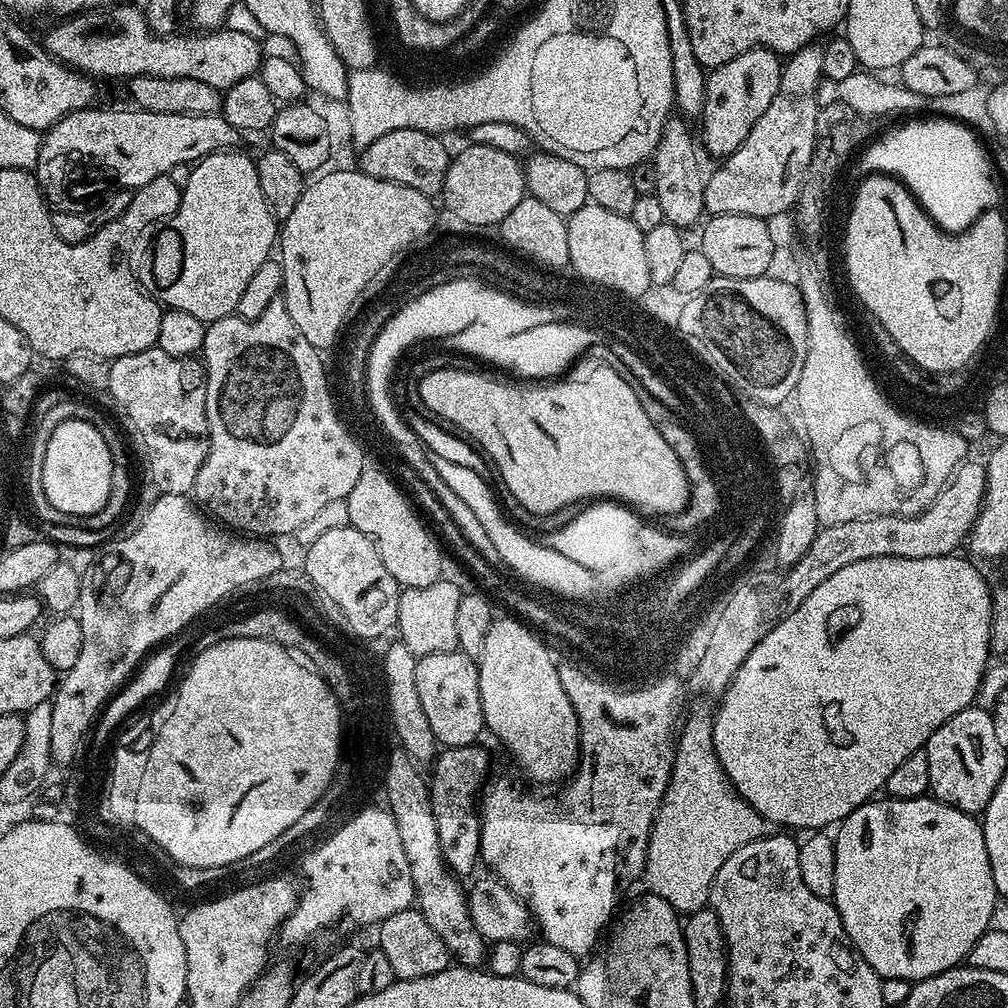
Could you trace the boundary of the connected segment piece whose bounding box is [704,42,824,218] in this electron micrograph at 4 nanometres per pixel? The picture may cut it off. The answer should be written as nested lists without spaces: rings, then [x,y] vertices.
[[[819,43],[807,44],[802,50],[791,53],[783,61],[780,81],[778,82],[778,94],[774,94],[770,106],[766,106],[762,118],[754,122],[754,130],[723,161],[724,164],[716,173],[707,177],[704,185],[704,210],[708,216],[721,216],[722,214],[746,214],[747,216],[759,216],[761,218],[773,218],[780,216],[784,211],[791,209],[799,198],[800,188],[804,184],[804,176],[807,174],[808,163],[818,145],[816,139],[816,124],[818,125],[818,105],[816,92],[824,75],[822,66],[823,47]]]

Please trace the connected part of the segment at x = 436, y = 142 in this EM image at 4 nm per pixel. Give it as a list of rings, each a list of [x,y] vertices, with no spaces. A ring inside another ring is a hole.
[[[407,128],[406,130],[390,130],[390,134],[382,134],[369,148],[359,153],[359,171],[379,180],[389,180],[402,186],[410,186],[429,198],[443,193],[444,179],[450,159],[450,151],[443,144],[439,135]]]

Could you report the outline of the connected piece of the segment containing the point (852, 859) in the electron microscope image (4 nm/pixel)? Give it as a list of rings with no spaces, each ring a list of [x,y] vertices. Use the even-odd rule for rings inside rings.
[[[931,795],[906,798],[905,800],[880,799],[873,798],[867,804],[858,806],[858,810],[854,810],[845,820],[840,821],[835,829],[834,890],[830,899],[836,905],[838,914],[842,918],[842,926],[846,930],[850,942],[860,951],[864,961],[879,976],[885,981],[908,980],[907,982],[915,982],[925,980],[931,976],[942,974],[951,968],[963,965],[968,959],[974,942],[978,942],[978,938],[982,938],[982,934],[987,932],[993,923],[992,915],[996,912],[998,897],[994,886],[994,874],[990,866],[990,854],[986,854],[984,826],[973,813],[958,810],[946,802],[933,798]]]

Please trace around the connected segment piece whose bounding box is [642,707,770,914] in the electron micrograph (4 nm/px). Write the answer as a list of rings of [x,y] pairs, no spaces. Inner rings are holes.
[[[711,707],[696,708],[689,714],[688,721],[686,716],[679,729],[670,782],[660,803],[660,809],[656,811],[656,820],[652,823],[652,833],[644,863],[642,880],[643,883],[648,883],[647,891],[670,902],[670,906],[681,914],[697,912],[707,901],[708,891],[712,889],[714,878],[718,870],[722,870],[722,862],[726,862],[726,858],[730,858],[734,850],[742,850],[742,846],[761,840],[770,832],[769,820],[762,814],[758,814],[754,806],[750,806],[740,797],[720,765],[720,759],[712,741],[713,715]]]

